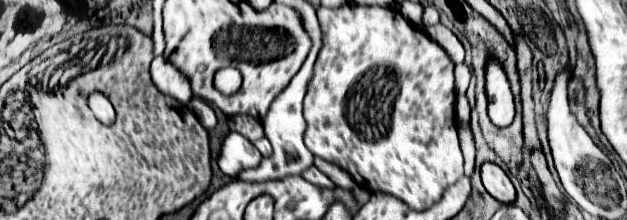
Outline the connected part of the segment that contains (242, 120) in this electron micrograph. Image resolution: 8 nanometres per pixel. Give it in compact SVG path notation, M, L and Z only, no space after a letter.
M246 115L228 117L228 125L231 131L240 132L252 143L264 136L263 125L255 118Z

